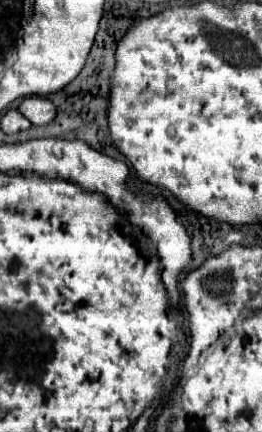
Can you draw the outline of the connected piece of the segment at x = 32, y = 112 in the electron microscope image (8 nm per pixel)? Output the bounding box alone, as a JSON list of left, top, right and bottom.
[19,96,55,124]

